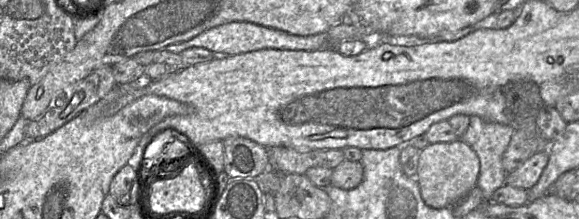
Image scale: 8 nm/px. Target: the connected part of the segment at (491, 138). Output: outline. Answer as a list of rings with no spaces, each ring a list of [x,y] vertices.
[[[470,116],[470,123],[460,138],[471,146],[479,159],[480,171],[477,186],[486,201],[505,184],[506,171],[502,166],[502,156],[513,135],[514,128],[479,116]]]

